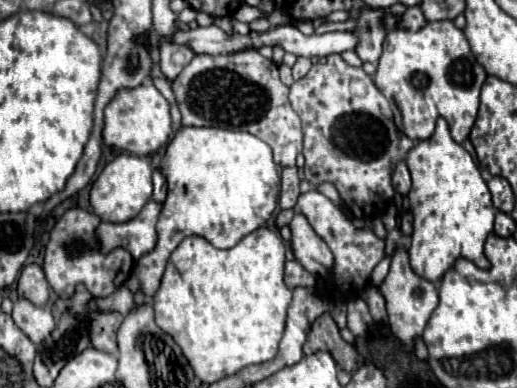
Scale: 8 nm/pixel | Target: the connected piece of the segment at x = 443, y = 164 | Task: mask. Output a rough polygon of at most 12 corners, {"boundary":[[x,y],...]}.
{"boundary":[[437,118],[409,150],[413,272],[437,282],[483,244],[497,210]]}

